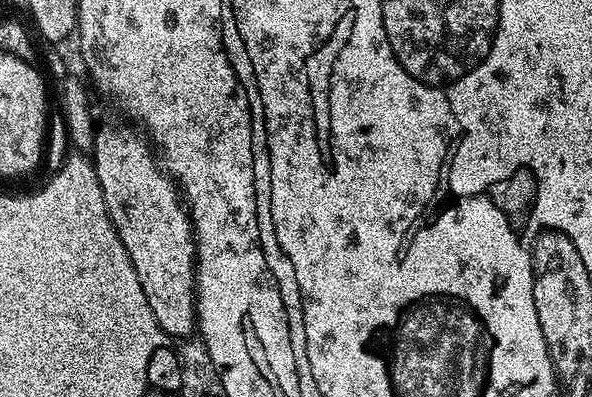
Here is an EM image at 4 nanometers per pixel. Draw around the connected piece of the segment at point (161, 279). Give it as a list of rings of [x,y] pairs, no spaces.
[[[107,122],[95,132],[93,161],[105,208],[109,212],[109,220],[113,220],[117,228],[117,236],[121,236],[121,244],[125,244],[125,252],[129,252],[129,260],[133,260],[137,280],[141,280],[141,292],[145,292],[149,308],[153,308],[153,316],[157,316],[157,324],[163,329],[164,335],[187,338],[197,330],[195,231],[191,225],[191,216],[175,179],[161,165],[150,141],[134,125],[126,125]]]

